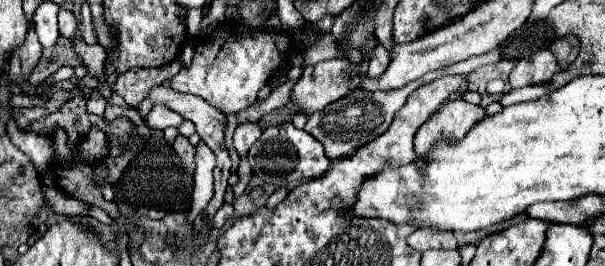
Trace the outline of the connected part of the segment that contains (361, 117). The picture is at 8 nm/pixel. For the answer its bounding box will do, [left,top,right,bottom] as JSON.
[304,46,501,161]

